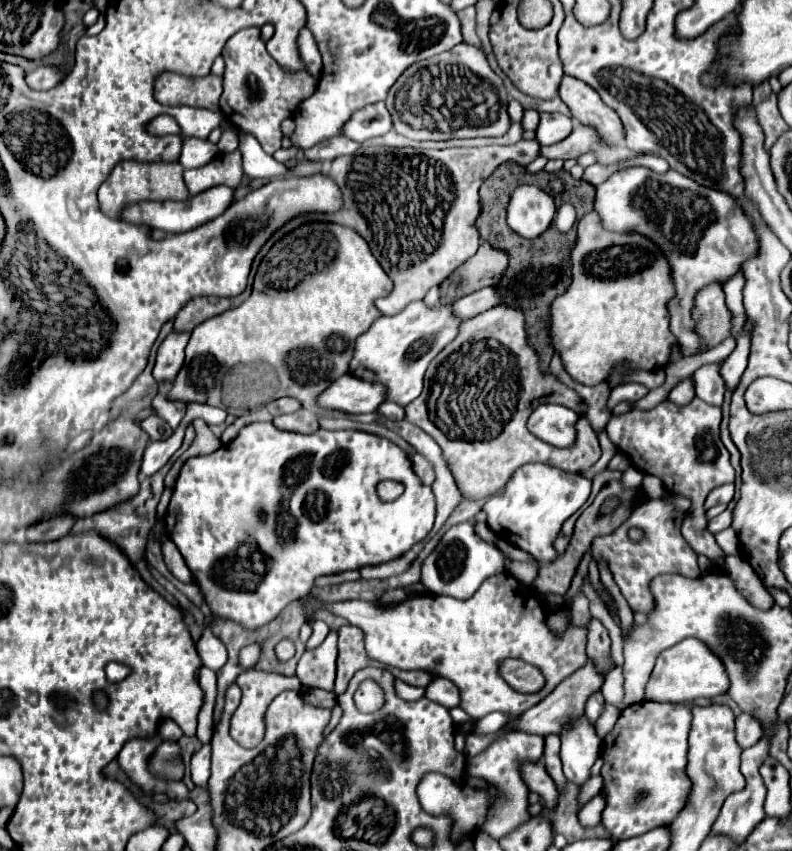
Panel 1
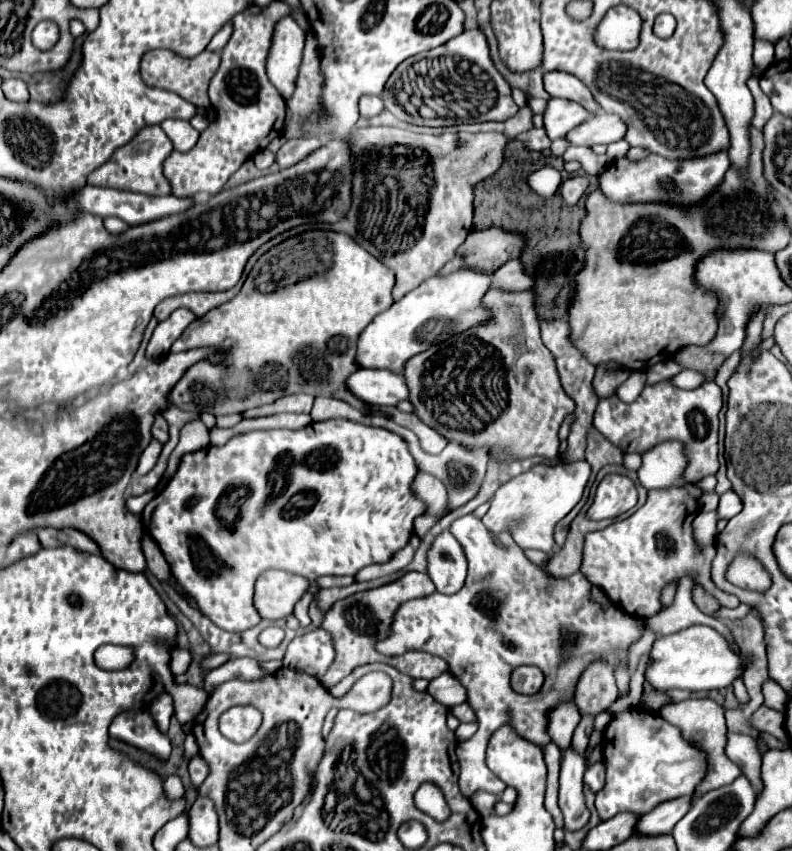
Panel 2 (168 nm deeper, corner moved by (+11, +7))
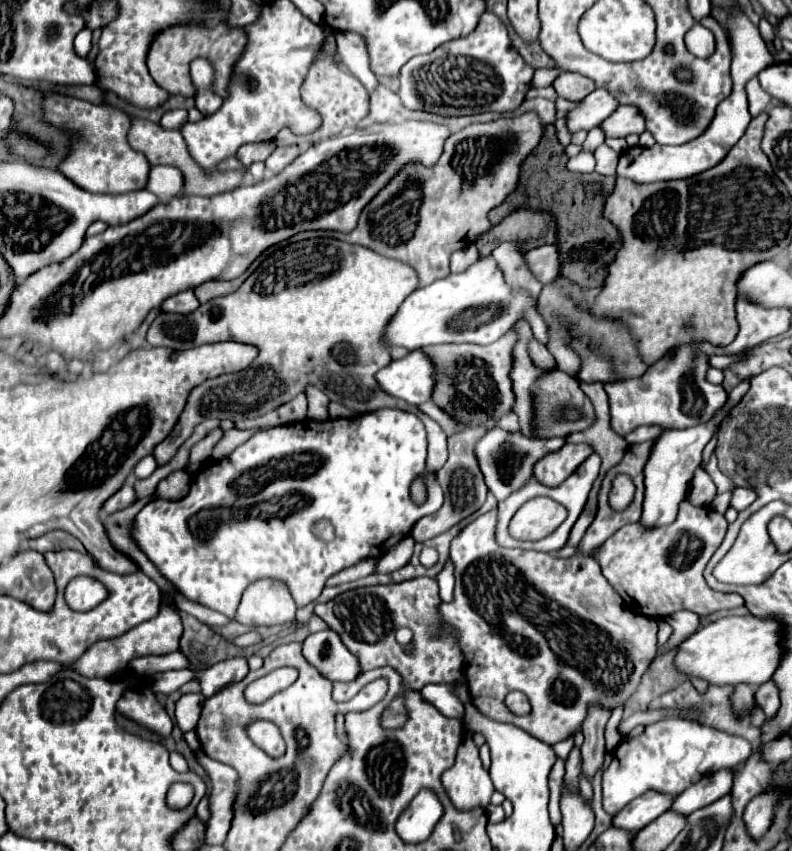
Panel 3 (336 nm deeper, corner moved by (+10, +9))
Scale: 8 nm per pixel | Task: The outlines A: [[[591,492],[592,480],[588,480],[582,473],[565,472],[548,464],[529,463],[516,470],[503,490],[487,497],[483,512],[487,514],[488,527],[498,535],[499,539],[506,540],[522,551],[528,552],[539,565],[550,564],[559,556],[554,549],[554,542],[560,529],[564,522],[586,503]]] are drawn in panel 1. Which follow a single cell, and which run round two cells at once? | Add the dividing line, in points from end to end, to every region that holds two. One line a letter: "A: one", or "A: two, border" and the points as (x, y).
A: one

